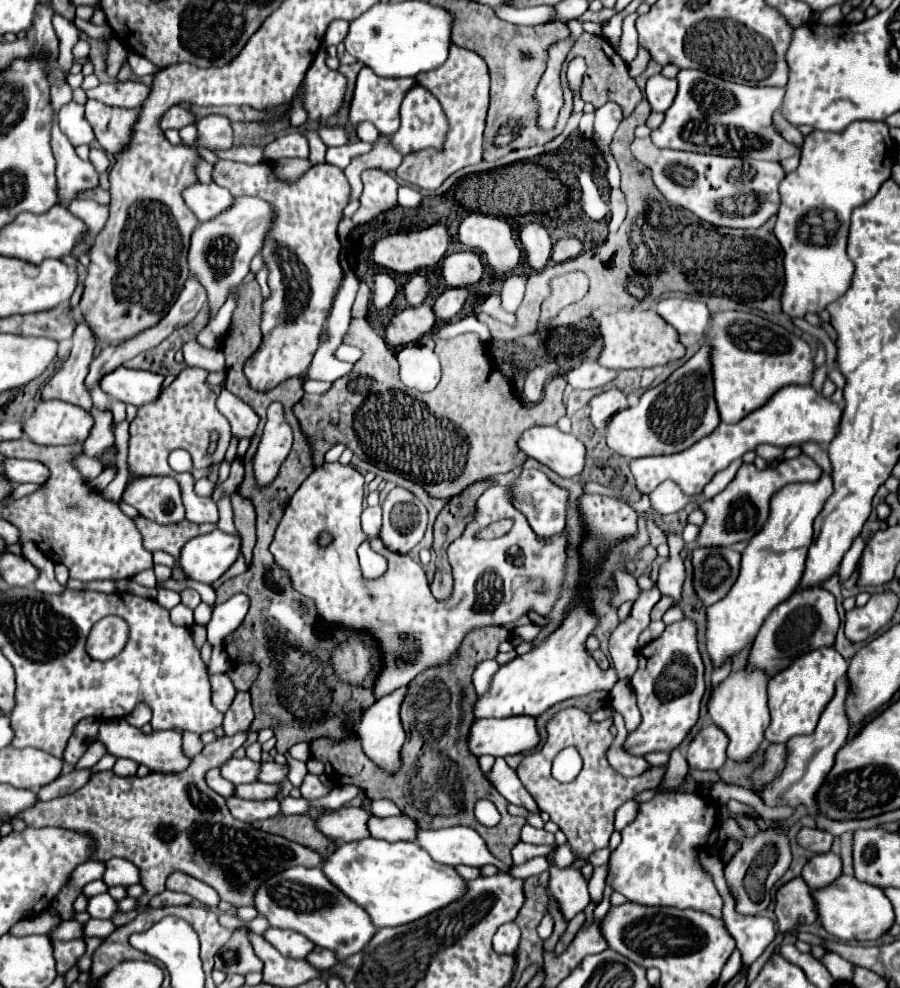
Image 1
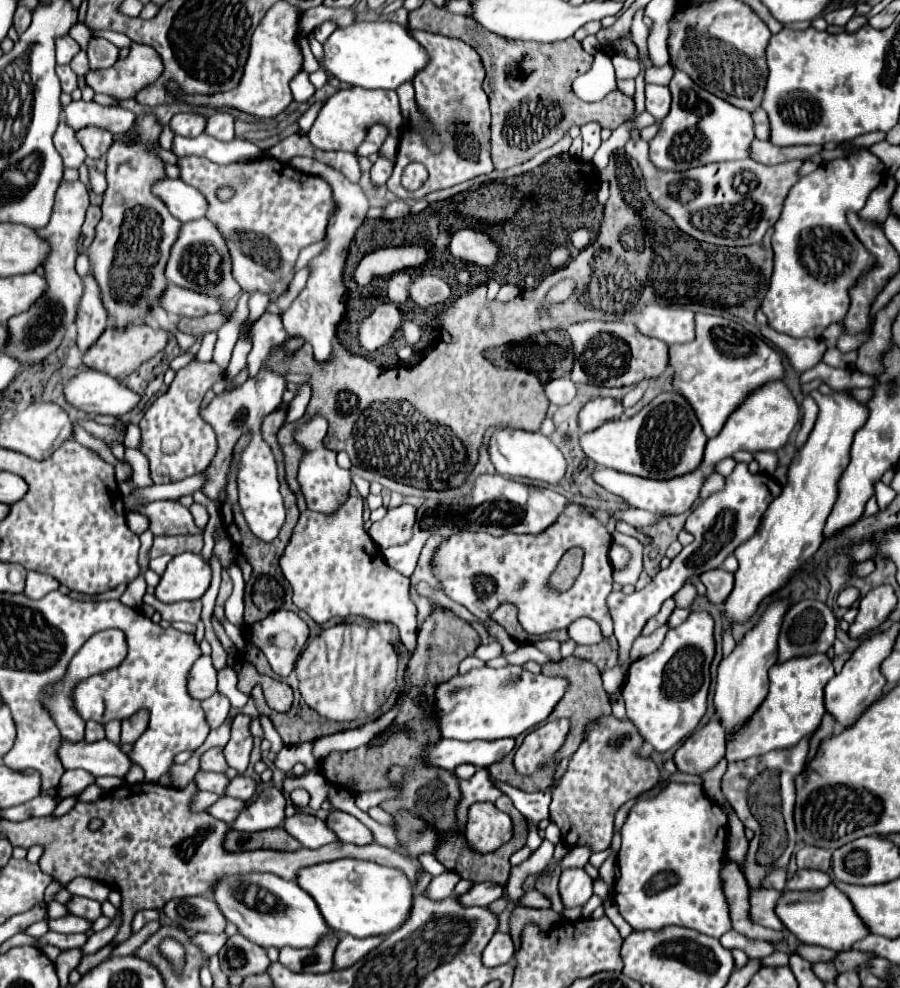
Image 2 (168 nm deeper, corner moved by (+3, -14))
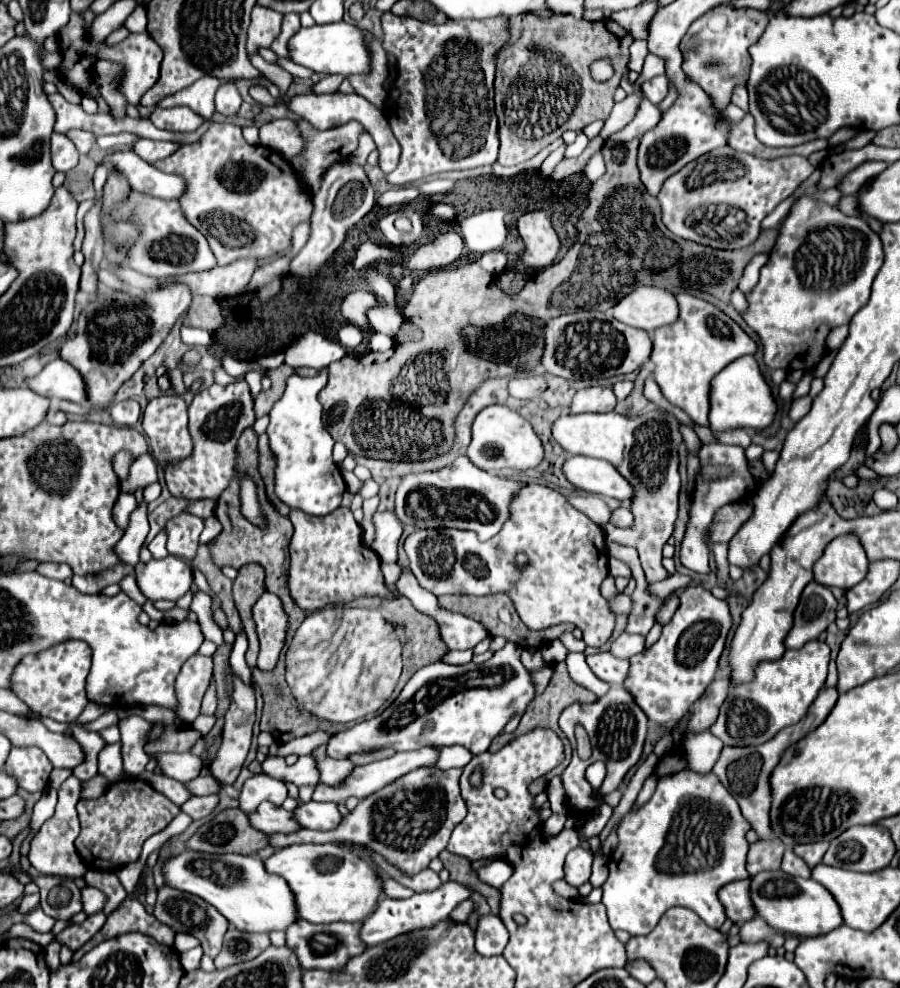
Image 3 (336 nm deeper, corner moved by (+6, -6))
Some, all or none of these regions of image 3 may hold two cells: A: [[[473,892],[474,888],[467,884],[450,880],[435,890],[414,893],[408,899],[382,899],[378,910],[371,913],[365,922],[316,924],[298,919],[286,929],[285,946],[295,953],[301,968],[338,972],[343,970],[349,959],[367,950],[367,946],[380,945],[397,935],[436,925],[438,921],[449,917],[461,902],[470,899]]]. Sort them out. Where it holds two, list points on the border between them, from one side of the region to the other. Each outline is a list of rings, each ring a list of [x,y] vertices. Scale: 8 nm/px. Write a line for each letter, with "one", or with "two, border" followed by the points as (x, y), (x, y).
A: two, border (362, 922), (358, 936), (366, 946)

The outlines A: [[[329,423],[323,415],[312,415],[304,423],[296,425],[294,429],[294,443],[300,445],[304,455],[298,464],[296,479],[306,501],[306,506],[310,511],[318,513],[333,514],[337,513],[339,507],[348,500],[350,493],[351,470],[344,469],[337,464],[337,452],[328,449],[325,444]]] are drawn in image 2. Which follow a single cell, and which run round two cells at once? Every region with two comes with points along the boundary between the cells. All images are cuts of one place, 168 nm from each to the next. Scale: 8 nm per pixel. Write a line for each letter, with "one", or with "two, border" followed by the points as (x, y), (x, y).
A: one

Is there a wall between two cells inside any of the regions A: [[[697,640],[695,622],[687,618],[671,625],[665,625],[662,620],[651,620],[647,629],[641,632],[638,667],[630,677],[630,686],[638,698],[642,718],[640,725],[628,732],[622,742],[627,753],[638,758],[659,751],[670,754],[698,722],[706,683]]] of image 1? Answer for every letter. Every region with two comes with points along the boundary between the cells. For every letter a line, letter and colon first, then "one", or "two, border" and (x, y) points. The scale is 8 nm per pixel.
A: two, border (666, 625), (658, 636), (640, 648)

